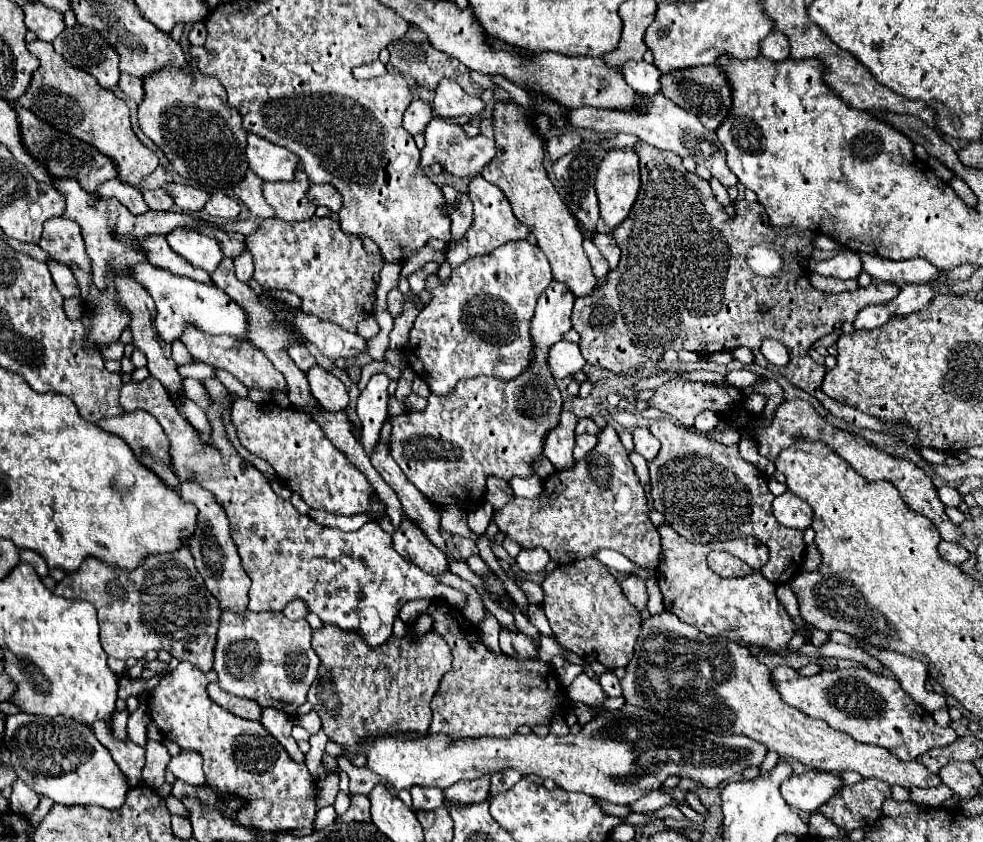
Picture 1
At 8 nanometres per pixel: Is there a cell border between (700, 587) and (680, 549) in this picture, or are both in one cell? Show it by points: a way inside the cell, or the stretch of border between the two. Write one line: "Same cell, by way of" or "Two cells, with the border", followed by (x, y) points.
Same cell, by way of (692, 578)

